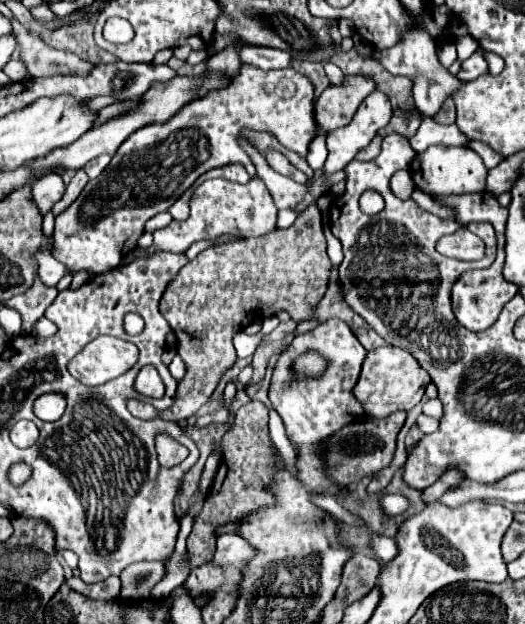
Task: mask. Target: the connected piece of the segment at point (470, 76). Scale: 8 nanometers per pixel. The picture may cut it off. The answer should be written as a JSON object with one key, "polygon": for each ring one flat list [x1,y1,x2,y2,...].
{"polygon":[[479,47,469,59,463,61,457,77,461,81,473,81,473,79,477,79,479,75,485,75,485,73,489,73,489,65,487,65,487,59,485,59,485,51]]}

